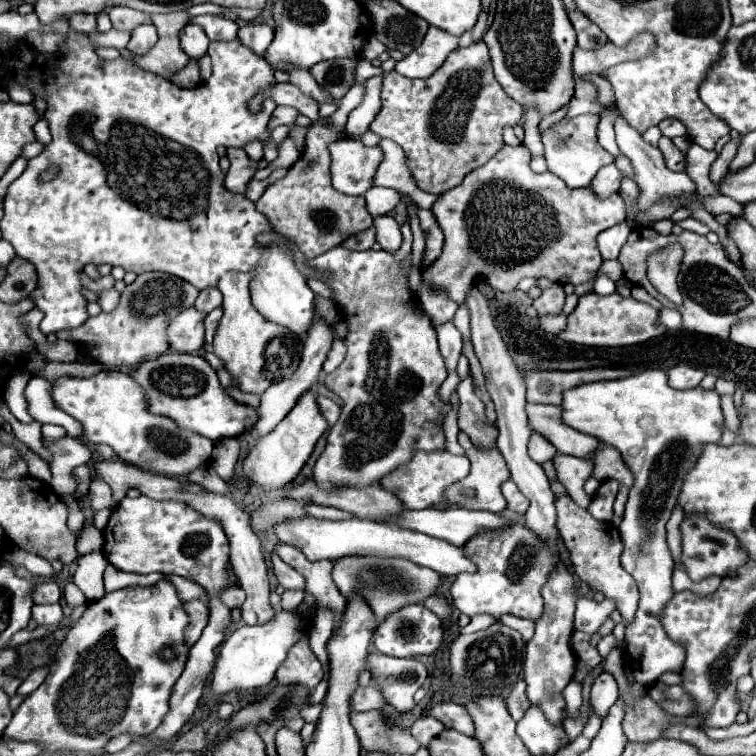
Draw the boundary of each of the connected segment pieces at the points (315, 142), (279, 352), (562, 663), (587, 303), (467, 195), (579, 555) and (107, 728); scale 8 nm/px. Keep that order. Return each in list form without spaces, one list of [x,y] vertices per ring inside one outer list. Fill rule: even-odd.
[[[321,120],[311,126],[305,136],[305,152],[281,180],[277,180],[265,190],[265,194],[255,204],[257,210],[271,222],[271,226],[279,234],[287,236],[303,252],[305,260],[313,260],[325,254],[349,236],[373,224],[373,216],[367,212],[363,196],[347,196],[331,186],[331,158],[327,146],[337,138],[341,136],[329,128],[327,120]]]
[[[227,272],[221,276],[217,288],[223,294],[223,316],[219,320],[213,352],[225,362],[227,372],[237,380],[239,390],[243,392],[265,392],[271,384],[285,380],[291,376],[301,360],[301,338],[289,332],[285,326],[273,324],[257,312],[251,304],[251,290],[249,284],[253,280],[253,272]]]
[[[557,558],[547,584],[541,588],[541,596],[545,600],[545,612],[541,620],[535,622],[537,624],[535,636],[529,640],[527,656],[525,656],[527,696],[531,704],[537,704],[543,710],[545,718],[557,726],[561,726],[565,718],[563,690],[569,684],[569,680],[573,680],[575,662],[577,662],[573,650],[567,644],[571,628],[573,628],[573,614],[575,614],[575,602],[577,602],[577,594],[573,592],[573,588],[575,588],[575,578],[571,570],[561,558]]]
[[[595,292],[585,294],[579,298],[579,304],[573,314],[569,314],[567,328],[559,334],[561,340],[569,344],[581,344],[581,346],[597,346],[597,348],[607,348],[607,346],[633,346],[633,344],[643,344],[651,338],[661,336],[667,328],[657,322],[659,312],[651,308],[649,304],[643,304],[635,298],[623,298],[621,294],[611,294],[611,296],[599,296]]]
[[[505,144],[487,164],[469,172],[457,188],[445,192],[435,202],[433,214],[445,234],[445,246],[441,258],[433,266],[429,266],[429,272],[423,272],[423,280],[431,288],[445,292],[445,296],[455,300],[457,304],[463,304],[471,288],[469,284],[473,284],[481,274],[499,292],[513,292],[521,278],[531,276],[545,276],[555,282],[567,276],[575,286],[595,276],[597,268],[603,262],[595,242],[597,234],[625,220],[625,202],[621,194],[613,194],[601,200],[589,190],[589,186],[569,188],[559,176],[551,172],[535,174],[529,168],[529,160],[531,154],[523,144]]]
[[[559,496],[555,500],[555,506],[557,506],[557,528],[561,532],[565,548],[569,552],[569,560],[571,560],[575,574],[589,586],[599,588],[605,594],[605,598],[613,600],[619,614],[623,616],[623,620],[631,624],[635,610],[637,610],[637,602],[639,602],[639,590],[637,590],[633,576],[627,574],[619,562],[623,544],[619,540],[617,528],[613,524],[595,520],[593,516],[589,516],[587,510],[579,508],[573,502],[573,498],[569,498],[569,496]]]
[[[159,580],[157,584],[153,586],[131,586],[131,588],[121,588],[121,590],[115,590],[115,592],[107,592],[101,600],[97,600],[97,604],[89,604],[87,610],[83,612],[83,616],[79,618],[79,622],[67,632],[67,640],[61,642],[61,646],[57,648],[55,652],[55,660],[51,664],[51,672],[47,674],[45,682],[41,684],[41,688],[37,688],[37,692],[29,694],[25,698],[25,702],[19,706],[19,710],[13,714],[13,720],[11,724],[5,728],[5,734],[3,738],[11,738],[11,740],[31,740],[31,742],[37,742],[41,748],[45,748],[47,752],[57,752],[57,750],[67,750],[67,752],[95,752],[95,750],[101,750],[105,748],[105,744],[113,738],[113,736],[119,736],[121,732],[129,732],[131,736],[147,736],[151,734],[163,720],[163,716],[167,714],[169,710],[169,696],[171,696],[171,688],[173,684],[177,682],[177,678],[181,676],[183,672],[183,666],[185,666],[185,660],[187,660],[187,654],[189,654],[189,648],[185,646],[185,640],[183,640],[183,630],[187,626],[187,614],[183,610],[183,602],[179,600],[177,596],[177,590],[171,582],[167,580]],[[163,648],[171,648],[175,652],[175,658],[171,660],[165,660],[159,656],[159,650]]]

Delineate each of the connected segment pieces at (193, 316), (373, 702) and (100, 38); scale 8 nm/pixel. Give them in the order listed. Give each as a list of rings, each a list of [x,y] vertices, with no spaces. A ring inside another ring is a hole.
[[[187,308],[181,314],[177,314],[169,324],[169,346],[175,352],[193,354],[201,350],[203,346],[203,312],[197,312],[195,308]]]
[[[359,686],[353,694],[353,710],[357,712],[369,712],[369,710],[381,710],[385,706],[385,698],[375,686],[363,688]]]
[[[109,30],[105,34],[91,34],[89,38],[93,40],[95,46],[113,46],[113,48],[119,48],[123,50],[129,42],[129,36],[131,32],[117,32],[117,30]]]

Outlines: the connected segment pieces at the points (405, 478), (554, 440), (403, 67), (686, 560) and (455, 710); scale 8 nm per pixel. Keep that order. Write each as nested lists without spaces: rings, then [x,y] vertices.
[[[415,452],[413,460],[405,466],[399,466],[385,478],[381,478],[381,486],[391,490],[409,510],[429,508],[433,504],[447,504],[445,488],[469,474],[469,460],[467,456],[455,456],[451,452]]]
[[[527,404],[527,416],[531,428],[543,434],[561,454],[591,458],[593,452],[601,446],[601,440],[565,426],[565,422],[561,420],[561,412],[563,412],[561,406]]]
[[[429,26],[423,44],[409,56],[399,60],[395,64],[395,70],[407,78],[429,78],[457,48],[457,42],[457,36],[451,36],[435,26]]]
[[[691,514],[687,516],[681,526],[681,568],[689,574],[689,578],[693,582],[701,582],[709,576],[719,576],[719,578],[727,578],[727,576],[737,576],[737,570],[747,564],[749,554],[741,548],[739,540],[733,536],[733,532],[713,524],[705,514]]]
[[[443,702],[431,710],[431,716],[441,720],[447,728],[453,728],[453,730],[467,734],[467,736],[475,736],[475,724],[463,704]]]

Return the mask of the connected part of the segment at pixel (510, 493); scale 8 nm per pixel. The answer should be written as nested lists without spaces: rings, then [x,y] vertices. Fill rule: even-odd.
[[[511,478],[501,486],[501,492],[503,492],[505,500],[507,500],[507,508],[509,508],[509,510],[513,510],[513,512],[517,512],[517,514],[521,514],[521,516],[527,512],[529,500],[519,492],[517,484],[515,484]]]

